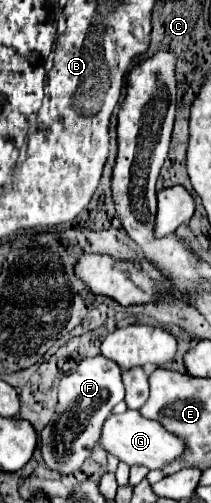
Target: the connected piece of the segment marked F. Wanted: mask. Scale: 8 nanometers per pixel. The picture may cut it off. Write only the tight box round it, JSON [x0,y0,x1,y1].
[40,354,124,476]

